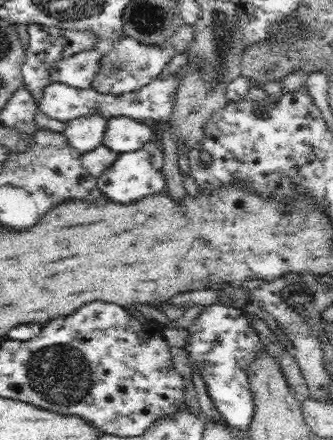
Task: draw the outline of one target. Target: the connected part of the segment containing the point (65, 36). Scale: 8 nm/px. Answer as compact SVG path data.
M39 24L27 25L29 33L28 48L26 50L25 62L21 66L23 82L25 87L31 91L35 103L40 101L44 88L51 84L50 68L62 58L73 56L83 50L91 50L97 46L97 35L91 32L80 32L79 30L61 29L60 27Z

